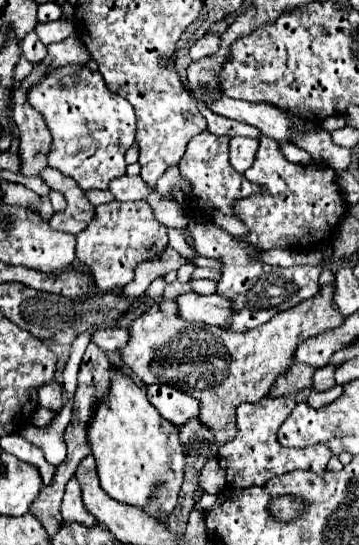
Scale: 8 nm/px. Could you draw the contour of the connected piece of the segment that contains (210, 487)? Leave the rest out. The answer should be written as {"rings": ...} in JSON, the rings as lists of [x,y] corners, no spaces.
{"rings":[[[215,457],[203,465],[203,469],[199,471],[197,483],[205,493],[219,493],[225,487],[225,471],[221,471]]]}

